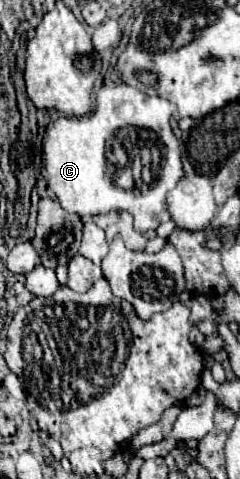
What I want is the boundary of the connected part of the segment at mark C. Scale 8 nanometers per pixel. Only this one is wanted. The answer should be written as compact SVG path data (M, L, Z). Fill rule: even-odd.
M126 83L114 85L114 87L102 87L98 91L98 103L93 113L82 117L60 117L54 123L48 125L46 133L44 133L44 167L48 173L48 185L50 189L56 193L60 205L68 211L68 213L76 213L80 217L92 217L98 213L108 213L108 211L118 211L124 209L128 213L132 213L134 217L134 229L138 233L144 233L148 229L156 229L160 223L168 221L170 215L166 211L164 205L164 197L170 189L174 189L174 185L180 181L180 177L184 175L182 171L182 161L180 161L180 143L172 133L170 127L170 117L172 117L174 105L158 95L148 95L142 93L140 89L134 89ZM122 127L138 127L138 129L146 129L150 135L150 161L146 163L150 167L152 163L152 151L154 151L154 181L142 189L122 189L114 185L112 175L108 173L108 165L106 165L106 141Z

